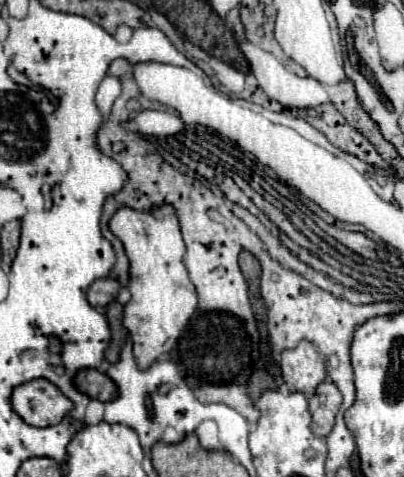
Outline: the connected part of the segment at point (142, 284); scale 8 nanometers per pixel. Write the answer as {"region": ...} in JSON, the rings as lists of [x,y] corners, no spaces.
{"region":[[[170,205],[158,207],[152,213],[120,207],[110,219],[112,233],[124,243],[130,259],[130,293],[132,299],[124,307],[124,327],[134,341],[138,367],[148,369],[160,355],[168,353],[180,333],[186,329],[192,313],[198,307],[196,289],[182,263],[186,245],[180,233],[176,211]]]}

